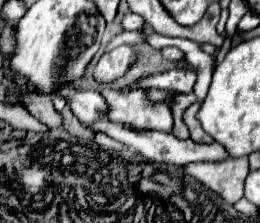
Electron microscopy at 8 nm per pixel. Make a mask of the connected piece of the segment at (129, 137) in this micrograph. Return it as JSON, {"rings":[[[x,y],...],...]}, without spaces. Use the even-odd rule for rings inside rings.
{"rings":[[[108,120],[96,124],[94,130],[96,130],[96,132],[108,134],[110,138],[122,142],[124,146],[134,148],[136,152],[140,152],[146,160],[158,162],[158,164],[172,164],[172,166],[178,166],[178,164],[188,164],[188,162],[202,162],[202,160],[218,162],[218,160],[230,158],[230,154],[224,152],[222,144],[218,144],[218,142],[212,142],[212,144],[198,144],[198,142],[192,142],[192,140],[178,140],[176,136],[172,136],[172,134],[168,134],[168,132],[138,130],[138,128],[132,128],[132,126],[118,126],[118,124],[108,122]]]}

